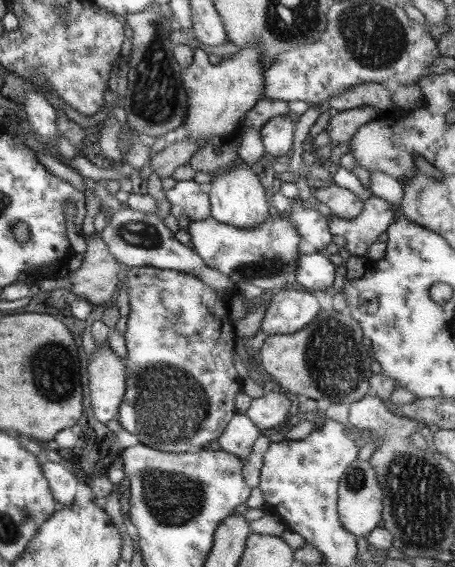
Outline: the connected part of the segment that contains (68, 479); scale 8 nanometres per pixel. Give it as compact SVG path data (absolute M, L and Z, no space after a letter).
M46 459L40 461L40 467L59 508L72 505L78 487L78 479L74 471L62 463L50 462Z

